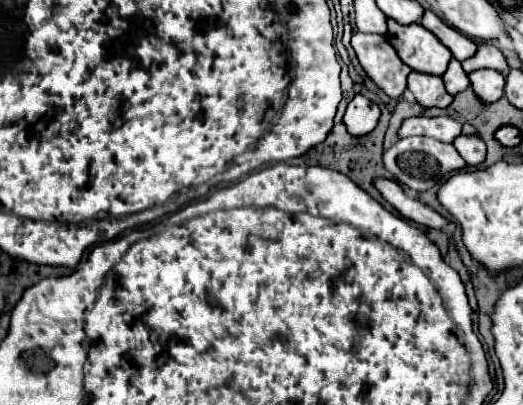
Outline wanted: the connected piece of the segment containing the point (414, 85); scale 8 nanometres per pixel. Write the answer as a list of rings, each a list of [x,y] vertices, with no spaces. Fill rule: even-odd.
[[[413,70],[409,74],[409,90],[413,92],[415,100],[425,108],[429,106],[447,108],[453,100],[453,96],[445,90],[441,76],[433,76],[433,74],[419,74]]]

